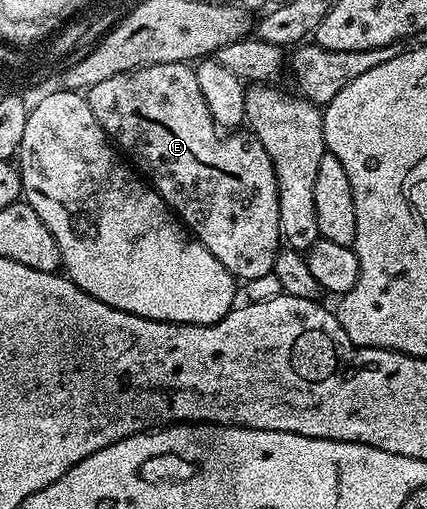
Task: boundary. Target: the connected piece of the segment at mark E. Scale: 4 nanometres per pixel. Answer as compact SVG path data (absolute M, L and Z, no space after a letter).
M155 62L152 66L138 66L94 84L86 97L109 139L131 159L135 169L163 196L169 210L195 238L222 260L233 278L247 280L272 274L276 252L282 246L274 164L266 148L251 133L221 133L210 116L202 88L198 88L195 69L189 63Z

